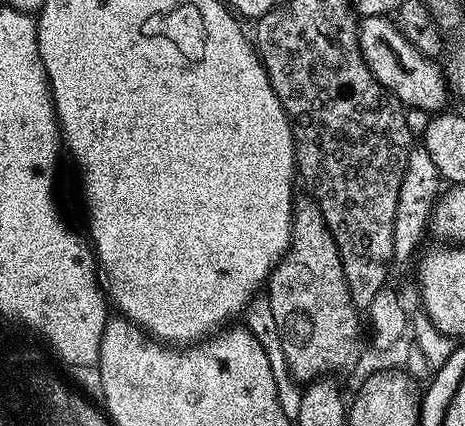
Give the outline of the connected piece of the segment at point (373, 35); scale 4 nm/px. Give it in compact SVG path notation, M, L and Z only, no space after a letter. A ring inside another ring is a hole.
M365 16L358 25L358 44L375 81L407 108L419 107L431 113L441 112L445 108L442 106L448 100L448 90L441 68L433 59L417 51L387 16Z

